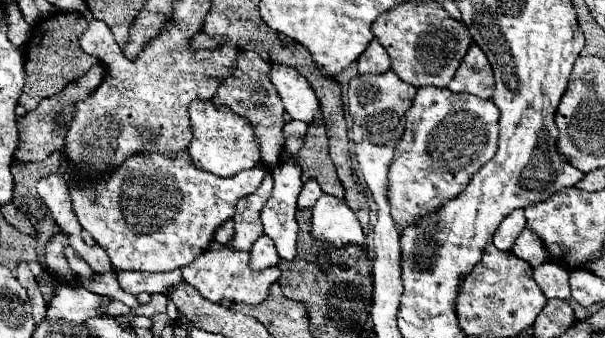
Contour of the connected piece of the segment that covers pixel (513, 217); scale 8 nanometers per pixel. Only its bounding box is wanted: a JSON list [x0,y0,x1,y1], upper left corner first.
[494,210,526,250]

